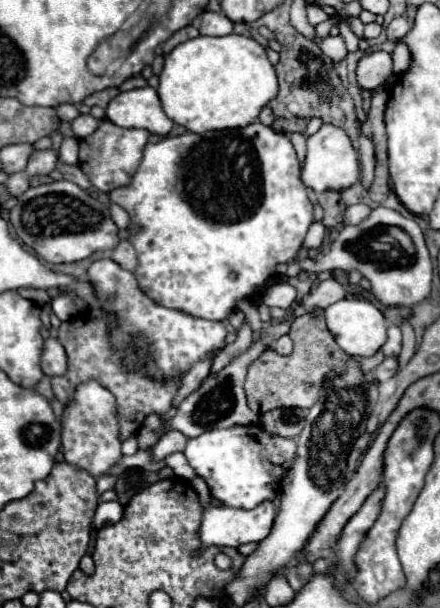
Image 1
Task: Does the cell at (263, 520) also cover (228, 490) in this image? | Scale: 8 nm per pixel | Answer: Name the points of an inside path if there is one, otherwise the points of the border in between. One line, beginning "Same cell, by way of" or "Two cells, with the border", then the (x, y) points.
Two cells, with the border (220, 506), (249, 510), (255, 509), (255, 507), (262, 505), (265, 501), (273, 502)

